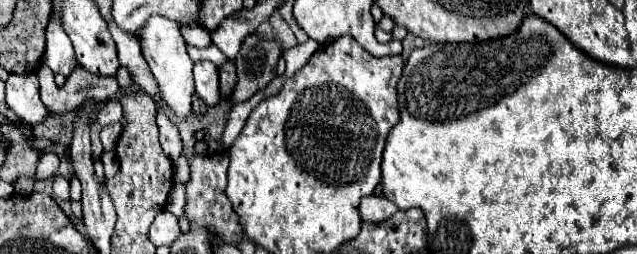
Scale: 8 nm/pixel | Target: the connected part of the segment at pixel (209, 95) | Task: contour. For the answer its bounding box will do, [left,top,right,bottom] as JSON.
[193,61,219,105]

